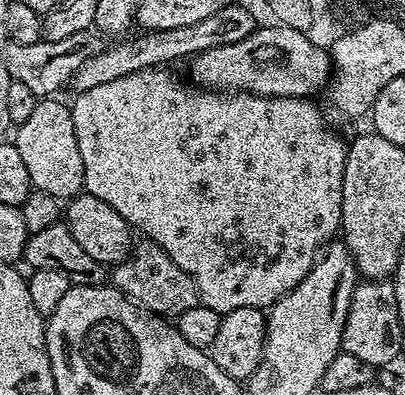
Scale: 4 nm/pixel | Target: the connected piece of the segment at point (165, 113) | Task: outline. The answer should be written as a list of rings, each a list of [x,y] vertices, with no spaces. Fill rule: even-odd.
[[[167,67],[142,69],[140,73],[113,79],[113,83],[101,83],[101,87],[93,87],[93,91],[78,94],[74,98],[76,101],[70,102],[73,131],[77,131],[77,147],[81,147],[83,188],[97,195],[97,199],[109,203],[109,207],[113,207],[113,211],[117,211],[117,215],[121,215],[121,219],[125,219],[132,230],[139,232],[140,229],[146,240],[156,241],[165,255],[169,255],[169,259],[173,259],[181,271],[194,279],[202,305],[220,314],[237,311],[237,307],[266,311],[277,299],[293,291],[293,287],[297,287],[305,275],[309,275],[321,250],[334,238],[331,236],[340,232],[348,142],[342,141],[327,126],[314,100],[306,97],[262,97],[256,93],[238,91],[208,91],[203,87],[192,87],[186,80],[178,81],[171,71]]]

